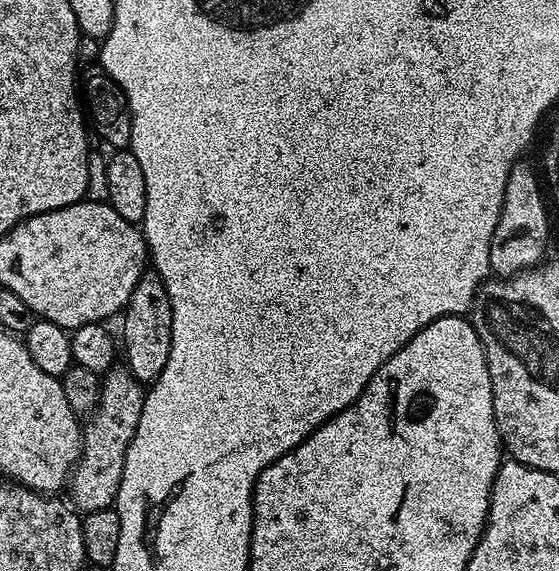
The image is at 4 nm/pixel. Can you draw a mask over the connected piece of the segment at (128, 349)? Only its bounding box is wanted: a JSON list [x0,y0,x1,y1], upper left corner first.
[122,274,172,386]

